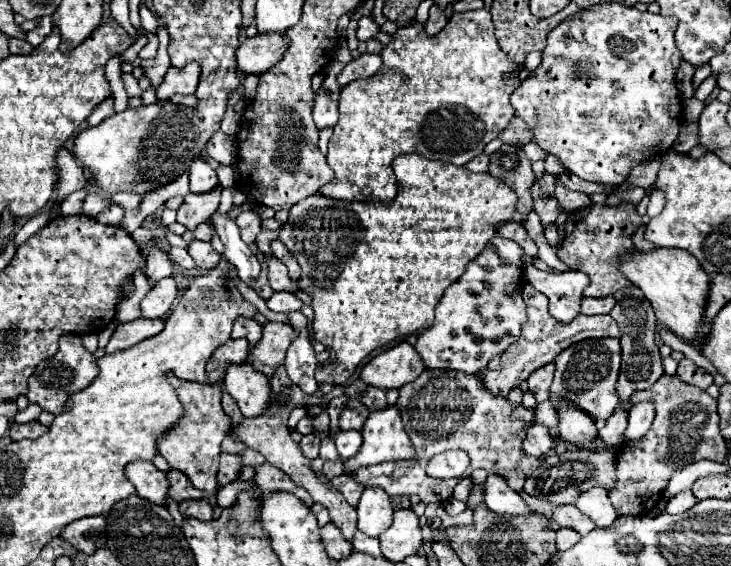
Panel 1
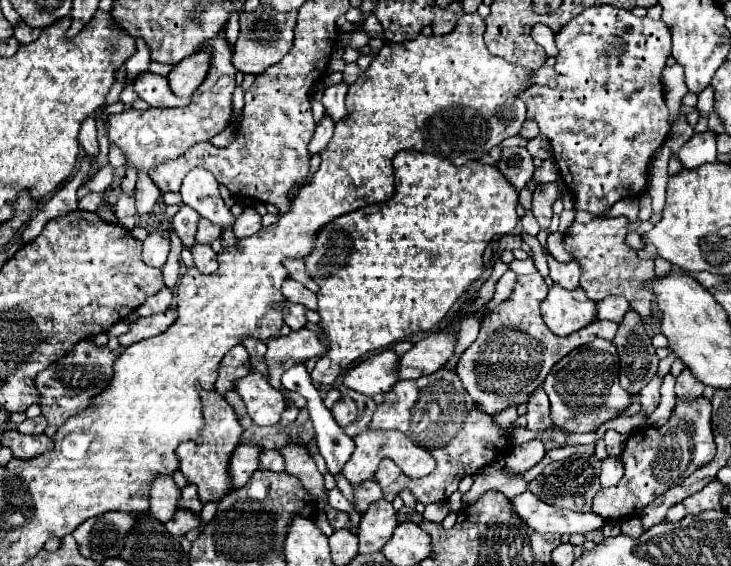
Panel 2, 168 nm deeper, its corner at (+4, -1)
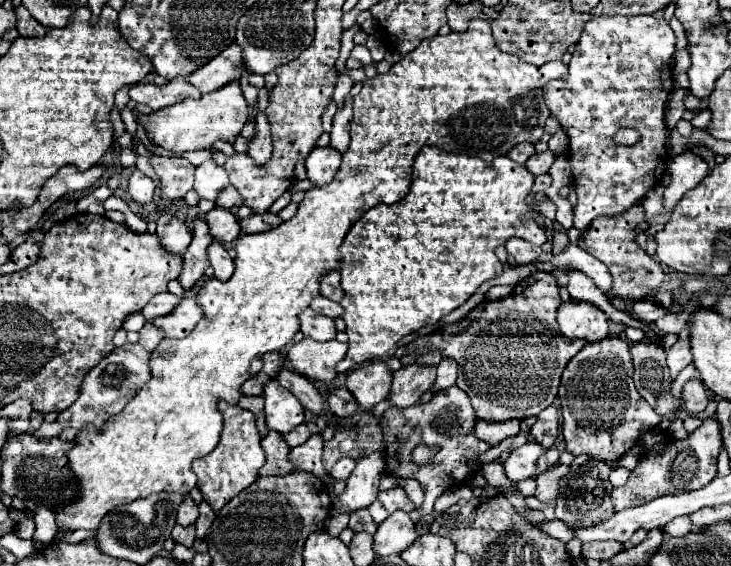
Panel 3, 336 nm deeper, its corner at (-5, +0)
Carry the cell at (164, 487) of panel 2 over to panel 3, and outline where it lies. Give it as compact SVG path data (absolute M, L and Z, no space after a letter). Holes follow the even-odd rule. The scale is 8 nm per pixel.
M187 495L187 499L179 505L179 511L177 511L177 523L179 525L193 525L199 517L199 509L197 505L191 501L191 497Z

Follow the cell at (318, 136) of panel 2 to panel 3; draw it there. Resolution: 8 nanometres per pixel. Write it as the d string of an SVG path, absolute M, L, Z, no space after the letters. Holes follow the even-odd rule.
M331 147L313 149L305 159L307 179L313 183L313 187L327 185L329 181L333 181L339 165L341 165L341 153L337 153L335 149Z

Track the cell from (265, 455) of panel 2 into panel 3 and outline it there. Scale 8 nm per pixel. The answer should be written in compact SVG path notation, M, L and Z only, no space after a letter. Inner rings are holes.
M317 433L311 435L303 445L291 449L293 465L301 471L307 471L307 473L313 471L313 475L317 475L319 479L327 473L325 467L323 467L321 455L323 455L323 439Z

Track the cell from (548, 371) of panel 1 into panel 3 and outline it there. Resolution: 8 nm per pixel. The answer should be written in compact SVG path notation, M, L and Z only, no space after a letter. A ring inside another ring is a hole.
M549 405L549 409L541 411L537 415L537 423L531 427L531 435L535 443L539 443L543 449L551 449L555 439L557 439L557 429L559 429L559 411L555 405Z

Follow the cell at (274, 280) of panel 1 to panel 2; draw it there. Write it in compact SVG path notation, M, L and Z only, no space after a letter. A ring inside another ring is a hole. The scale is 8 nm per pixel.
M286 278L284 286L282 286L282 294L286 300L296 302L296 304L304 304L310 310L316 310L316 294L308 292L308 288L304 288L300 282Z

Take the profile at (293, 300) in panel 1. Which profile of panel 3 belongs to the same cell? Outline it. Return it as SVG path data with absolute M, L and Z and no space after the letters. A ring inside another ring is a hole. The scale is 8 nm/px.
M305 309L299 315L299 319L301 319L301 331L303 331L305 337L311 337L313 341L319 341L319 343L335 339L337 329L335 329L333 319L325 317L325 315L319 315L313 309Z

